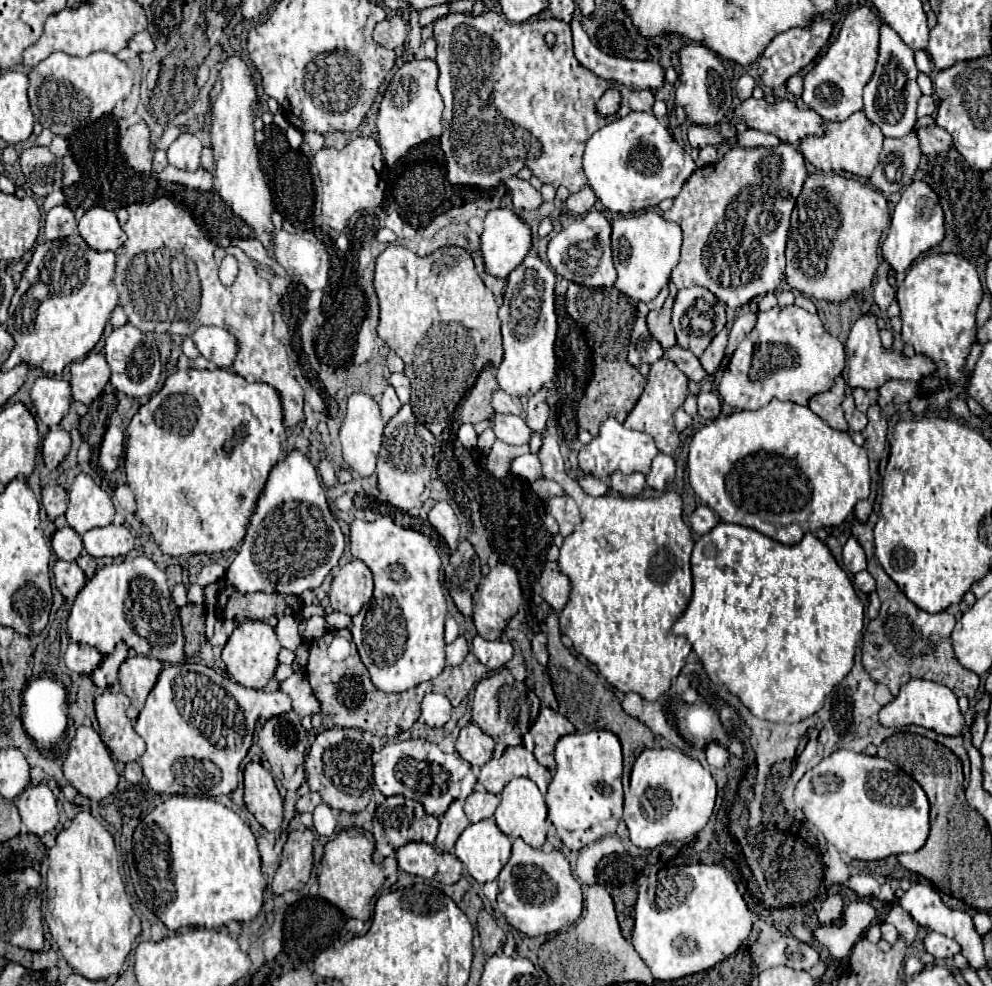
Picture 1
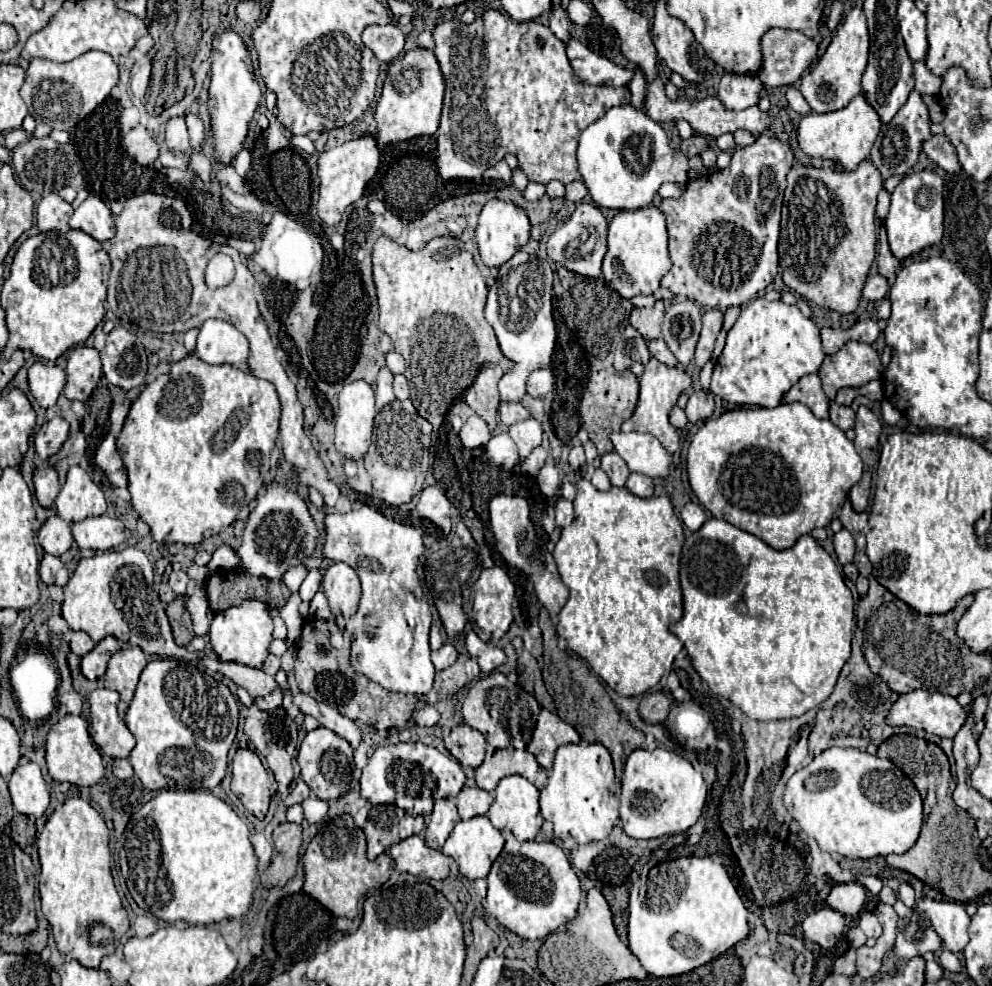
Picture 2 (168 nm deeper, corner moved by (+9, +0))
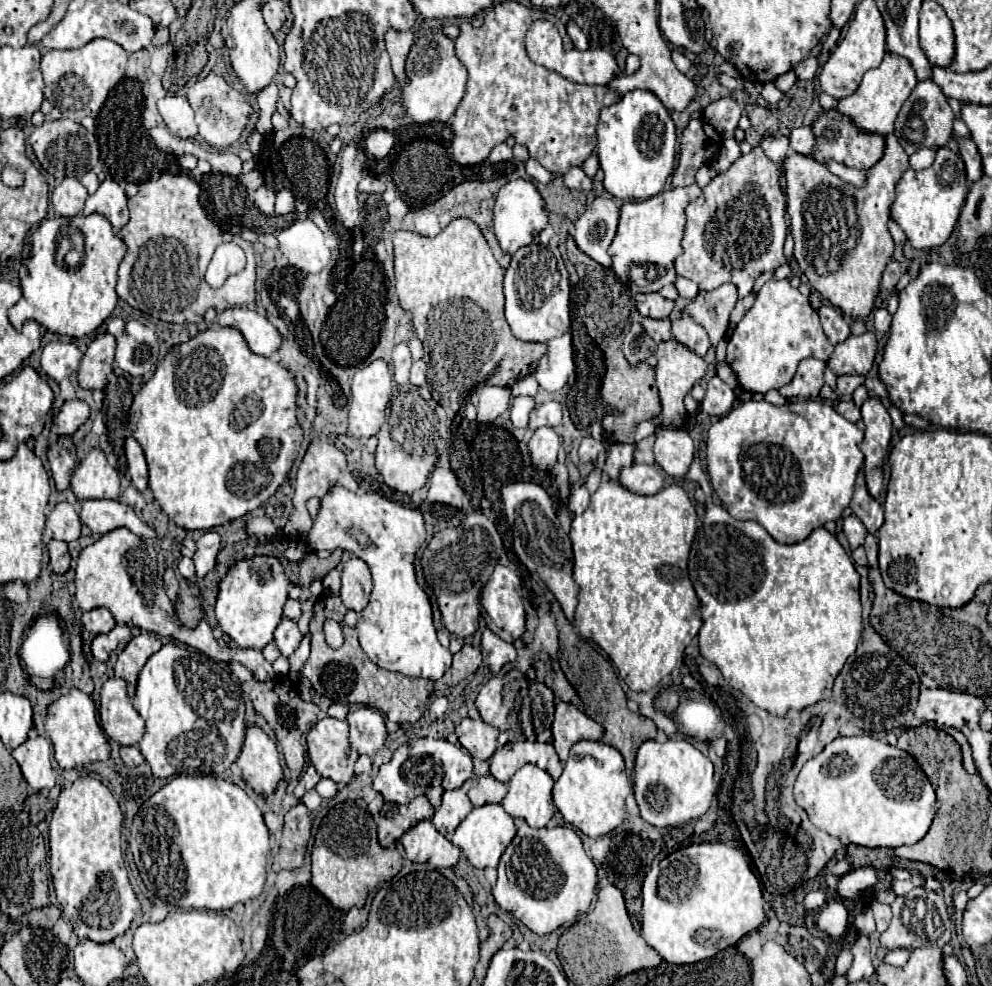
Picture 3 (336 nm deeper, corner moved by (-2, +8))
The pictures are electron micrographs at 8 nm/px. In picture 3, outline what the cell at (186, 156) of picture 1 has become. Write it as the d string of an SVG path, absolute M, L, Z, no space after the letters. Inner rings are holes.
M165 97L157 103L159 113L167 125L167 129L181 137L181 139L195 139L197 137L197 125L193 119L193 109L187 101L187 97Z

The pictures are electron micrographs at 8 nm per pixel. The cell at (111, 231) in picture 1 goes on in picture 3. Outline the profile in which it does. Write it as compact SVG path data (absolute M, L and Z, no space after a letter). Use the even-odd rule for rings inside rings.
M105 179L99 185L99 189L93 195L89 195L89 199L85 201L83 215L91 215L91 213L99 213L105 219L109 219L115 231L127 225L129 221L127 197L125 191L119 187L119 183L115 183L113 179Z

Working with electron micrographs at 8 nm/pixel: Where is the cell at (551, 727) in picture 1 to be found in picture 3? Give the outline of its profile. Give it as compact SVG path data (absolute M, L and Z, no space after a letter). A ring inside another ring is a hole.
M557 703L551 733L553 733L553 747L559 755L559 759L565 763L573 743L577 743L581 739L591 739L591 741L601 739L603 727L599 723L595 723L593 719L589 719L575 705Z

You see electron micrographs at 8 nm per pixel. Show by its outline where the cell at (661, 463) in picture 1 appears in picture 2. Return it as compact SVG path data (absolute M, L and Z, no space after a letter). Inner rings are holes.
M630 473L626 481L626 489L636 497L652 497L654 481L642 473Z

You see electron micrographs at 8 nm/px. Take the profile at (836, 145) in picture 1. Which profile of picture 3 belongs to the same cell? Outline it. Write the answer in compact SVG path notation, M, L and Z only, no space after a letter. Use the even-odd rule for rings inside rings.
M887 53L883 63L877 69L869 69L863 75L861 85L853 95L839 99L835 111L839 111L841 115L847 115L859 131L885 137L887 133L893 133L893 123L897 119L897 113L905 103L905 99L911 95L915 85L917 85L917 79L915 79L915 73L911 73L911 65L907 65L903 57L891 57L891 53Z

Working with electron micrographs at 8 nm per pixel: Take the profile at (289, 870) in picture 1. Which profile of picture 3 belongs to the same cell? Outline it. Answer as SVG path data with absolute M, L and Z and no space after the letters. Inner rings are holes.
M303 803L285 813L285 827L281 837L281 849L273 859L273 871L293 871L305 861L307 841L311 837L311 817Z

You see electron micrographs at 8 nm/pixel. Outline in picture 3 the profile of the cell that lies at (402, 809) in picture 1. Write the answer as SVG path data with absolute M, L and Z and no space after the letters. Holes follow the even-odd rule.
M417 797L407 805L385 803L381 809L381 819L377 821L381 847L389 847L411 827L415 827L425 819L431 819L431 815L433 815L433 807L427 801L427 797Z

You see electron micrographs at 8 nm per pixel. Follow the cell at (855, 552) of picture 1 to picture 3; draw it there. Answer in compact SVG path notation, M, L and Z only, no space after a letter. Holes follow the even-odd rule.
M849 515L849 517L843 521L843 533L845 533L847 541L849 541L851 551L853 551L853 549L857 549L857 547L863 545L865 535L867 535L867 529L865 529L865 525L863 525L855 515Z

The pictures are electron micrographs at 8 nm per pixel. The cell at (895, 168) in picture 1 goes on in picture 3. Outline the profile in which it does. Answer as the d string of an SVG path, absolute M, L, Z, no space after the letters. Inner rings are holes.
M931 79L919 81L917 87L911 91L911 97L903 103L903 107L899 111L899 117L895 121L895 137L907 155L913 155L915 151L925 149L925 147L939 149L953 135L953 129L951 129L953 119L955 119L955 115L953 115L951 107L947 105L943 91Z

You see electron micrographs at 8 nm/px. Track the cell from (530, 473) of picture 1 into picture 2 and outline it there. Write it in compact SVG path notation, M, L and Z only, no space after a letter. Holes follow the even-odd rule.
M506 431L494 435L488 441L486 453L488 453L488 459L490 461L494 461L498 467L504 467L504 469L514 469L514 465L520 461L516 443L508 437Z

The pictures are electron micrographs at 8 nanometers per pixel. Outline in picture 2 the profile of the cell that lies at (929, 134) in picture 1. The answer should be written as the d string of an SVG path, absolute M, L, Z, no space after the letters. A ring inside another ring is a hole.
M934 135L932 139L928 139L924 143L924 153L936 163L940 165L944 171L948 173L958 173L962 167L958 163L958 157L956 157L956 147L948 141L946 135Z

